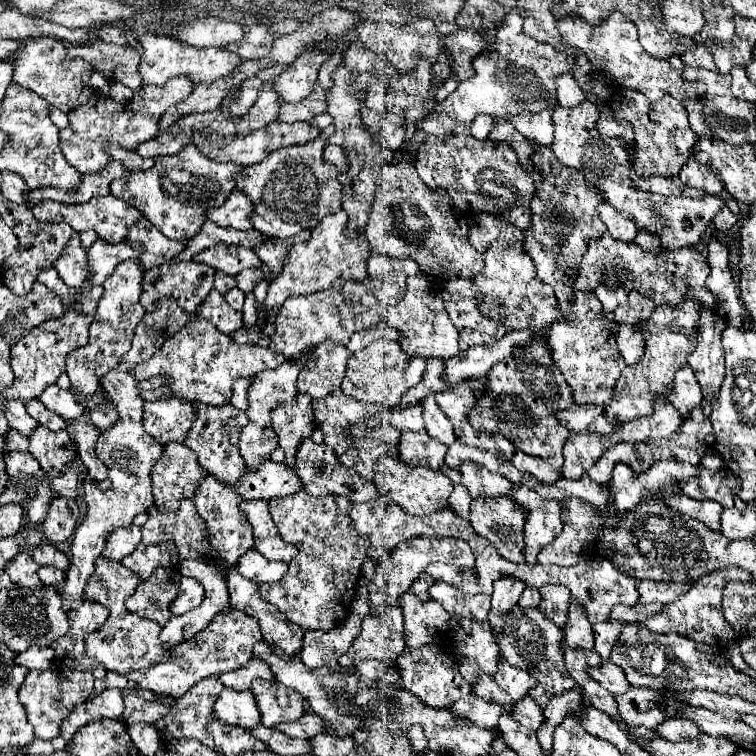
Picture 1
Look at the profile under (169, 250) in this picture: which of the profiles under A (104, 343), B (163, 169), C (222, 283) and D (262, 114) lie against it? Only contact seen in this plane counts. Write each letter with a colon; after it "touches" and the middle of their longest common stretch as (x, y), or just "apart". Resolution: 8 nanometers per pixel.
A: touches (141, 264)
B: touches (161, 232)
C: apart
D: apart

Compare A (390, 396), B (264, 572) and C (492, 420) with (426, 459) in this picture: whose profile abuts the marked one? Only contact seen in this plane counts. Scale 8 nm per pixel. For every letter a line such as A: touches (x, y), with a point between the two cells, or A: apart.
A: apart
B: apart
C: apart

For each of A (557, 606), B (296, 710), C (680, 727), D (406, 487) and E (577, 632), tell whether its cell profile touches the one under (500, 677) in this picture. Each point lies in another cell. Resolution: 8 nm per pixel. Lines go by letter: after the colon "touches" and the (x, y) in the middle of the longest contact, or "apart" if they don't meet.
A: apart
B: apart
C: apart
D: apart
E: apart

